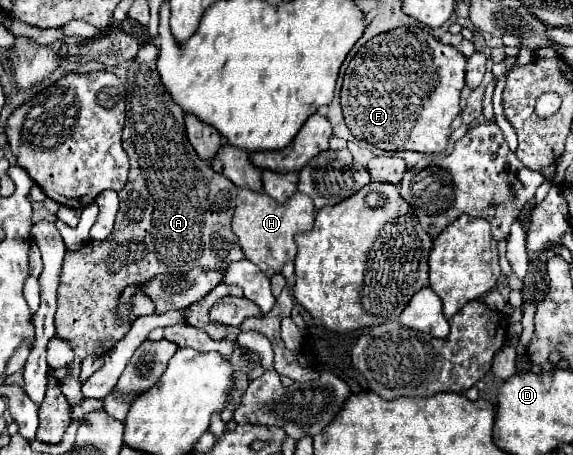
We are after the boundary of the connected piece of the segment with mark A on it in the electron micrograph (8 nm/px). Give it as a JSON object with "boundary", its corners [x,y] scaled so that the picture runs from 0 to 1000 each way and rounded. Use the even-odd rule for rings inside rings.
{"boundary":[[[267,95],[243,108],[232,143],[222,160],[222,262],[215,279],[215,323],[225,341],[229,371],[218,415],[208,424],[208,468],[201,486],[197,512],[180,530],[152,530],[138,552],[117,556],[106,587],[106,613],[99,635],[99,684],[96,684],[96,719],[99,741],[113,745],[127,763],[127,798],[117,807],[117,824],[110,829],[110,868],[131,890],[138,886],[134,859],[134,824],[141,811],[141,793],[152,780],[180,780],[211,749],[229,710],[246,692],[267,692],[271,670],[250,644],[250,626],[264,618],[277,600],[326,600],[337,587],[358,591],[393,591],[407,574],[421,574],[428,560],[421,552],[414,516],[403,508],[403,477],[410,464],[414,411],[386,380],[375,380],[368,363],[340,336],[323,297],[319,244],[295,218],[288,187],[274,165],[274,103]],[[222,626],[236,626],[232,644],[232,679],[225,705],[211,705],[204,692],[204,666],[211,640]]]}

